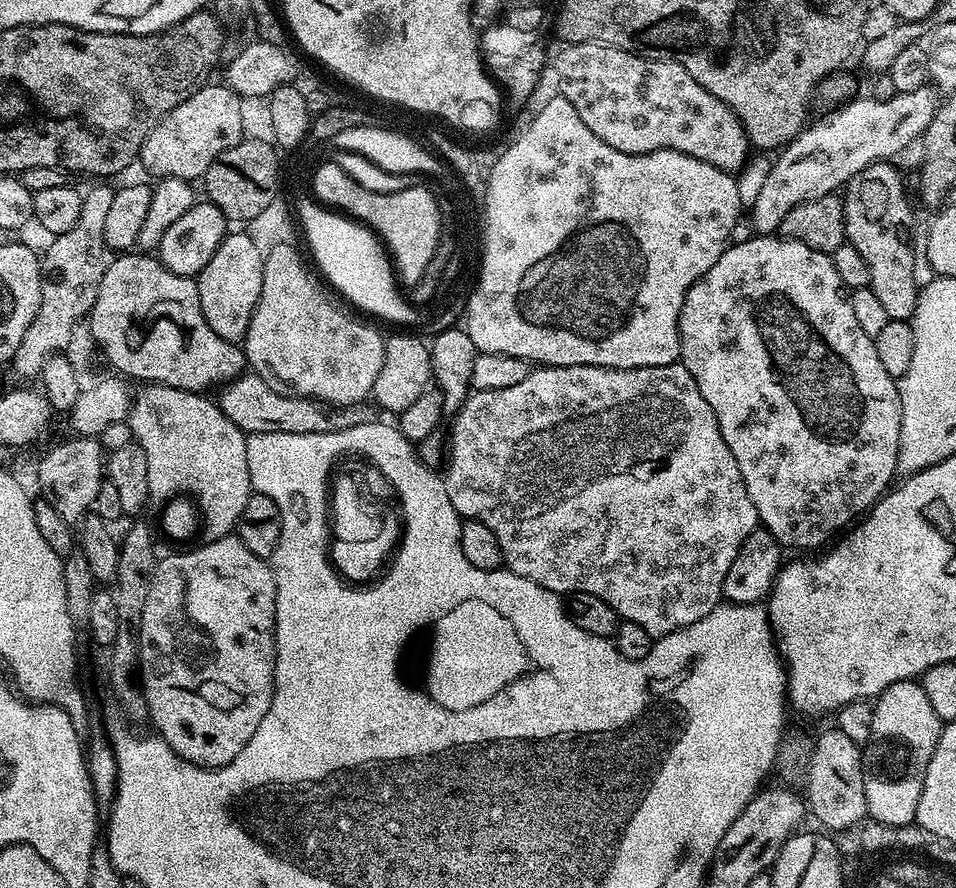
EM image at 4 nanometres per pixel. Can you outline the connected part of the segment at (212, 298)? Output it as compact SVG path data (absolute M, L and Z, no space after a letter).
M232 230L225 235L218 250L214 250L214 258L210 258L199 276L195 277L202 314L206 322L210 322L210 330L214 330L218 338L243 341L250 326L250 318L258 306L258 298L262 294L264 257L258 247L254 246L247 231Z

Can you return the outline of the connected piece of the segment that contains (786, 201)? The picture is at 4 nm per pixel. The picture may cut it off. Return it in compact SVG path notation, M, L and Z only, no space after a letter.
M928 86L913 92L897 92L894 98L886 102L860 99L853 98L839 105L817 124L809 123L804 131L784 145L777 155L781 156L771 161L763 189L750 209L753 233L775 233L782 218L786 218L794 206L814 198L831 196L843 189L848 180L854 178L854 174L866 170L866 166L896 158L892 156L923 137L934 118L938 103L937 93Z

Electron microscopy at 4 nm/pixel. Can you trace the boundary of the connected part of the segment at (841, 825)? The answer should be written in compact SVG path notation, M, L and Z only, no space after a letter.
M828 726L828 729L814 740L806 761L808 781L804 784L803 795L806 797L807 811L816 815L817 822L821 824L817 825L821 829L837 834L865 822L868 807L862 786L863 761L861 745L850 742L850 738L846 738L846 734L842 734L842 730L834 726Z

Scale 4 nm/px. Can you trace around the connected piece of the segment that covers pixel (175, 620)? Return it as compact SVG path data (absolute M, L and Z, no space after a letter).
M233 534L233 535L230 535L230 536L227 536L227 537L226 537L226 538L218 538L218 542L210 542L210 543L209 543L209 544L207 544L207 545L206 545L206 546L202 546L202 547L201 547L201 548L198 548L198 547L195 547L195 546L192 546L192 547L189 547L189 548L188 548L188 549L187 549L187 550L180 550L180 551L184 551L184 552L176 552L176 553L174 553L174 554L173 554L173 556L168 556L168 557L166 557L166 558L165 558L165 560L164 560L164 557L163 557L163 558L160 558L160 559L157 559L157 561L156 561L156 569L155 569L155 570L154 570L154 578L153 578L153 579L152 579L152 581L151 581L151 582L150 582L150 594L146 594L146 607L144 607L144 608L143 608L143 609L142 609L142 630L141 630L141 631L140 631L140 670L139 670L139 673L138 673L138 684L139 684L139 687L140 687L140 688L141 688L141 689L142 689L142 691L143 691L143 694L144 694L144 697L145 697L145 698L146 698L146 702L147 702L147 703L148 703L148 720L149 720L149 721L150 721L150 724L153 724L153 726L154 726L154 727L156 727L156 728L153 728L153 729L155 729L155 731L156 731L156 732L157 732L157 733L158 733L158 735L159 735L159 736L160 736L160 737L161 737L161 738L163 738L163 740L165 740L165 742L167 742L167 744L168 744L168 745L170 745L170 746L171 746L171 747L172 747L172 748L173 748L173 749L174 749L174 750L175 750L175 751L176 751L176 752L177 752L177 753L178 753L178 754L179 754L179 755L180 755L180 756L181 756L181 757L182 757L182 758L183 758L183 760L189 760L189 761L190 761L190 763L192 763L192 764L197 764L197 766L199 766L199 768L221 768L221 767L222 767L222 766L226 766L226 765L227 765L227 764L228 764L228 763L229 763L229 762L231 762L231 761L232 761L232 760L233 760L233 759L234 759L234 758L238 758L238 754L242 754L242 746L246 746L246 742L250 742L250 738L254 738L254 730L258 730L258 722L262 722L262 718L266 718L266 710L270 710L270 706L271 706L271 705L272 705L272 681L273 681L273 680L275 680L275 678L276 678L276 633L275 633L275 630L276 630L276 583L275 583L275 582L274 582L274 578L273 578L273 577L272 577L272 569L271 569L271 567L270 567L270 564L269 564L269 561L267 561L267 560L263 560L263 558L262 558L262 557L261 557L261 556L259 556L259 555L258 555L258 554L250 554L250 550L246 550L246 546L245 546L245 545L244 545L244 544L243 544L243 542L242 542L242 541L241 541L241 540L240 540L240 537L239 537L239 536L237 536L237 535L235 535L235 534Z

